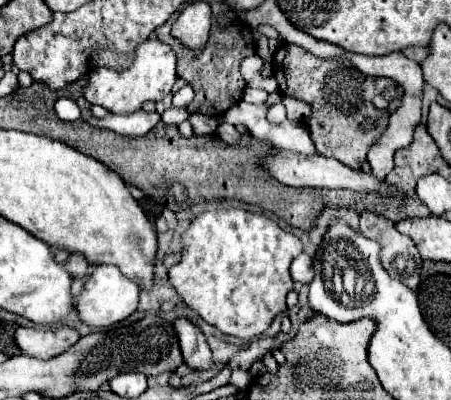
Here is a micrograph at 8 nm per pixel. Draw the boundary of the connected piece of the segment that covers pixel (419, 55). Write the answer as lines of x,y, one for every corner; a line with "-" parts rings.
418,46
418,48
404,48
402,52
404,52
410,60
414,60
416,64
422,64
422,62
428,58
428,54
430,54
428,48
420,48
420,46

